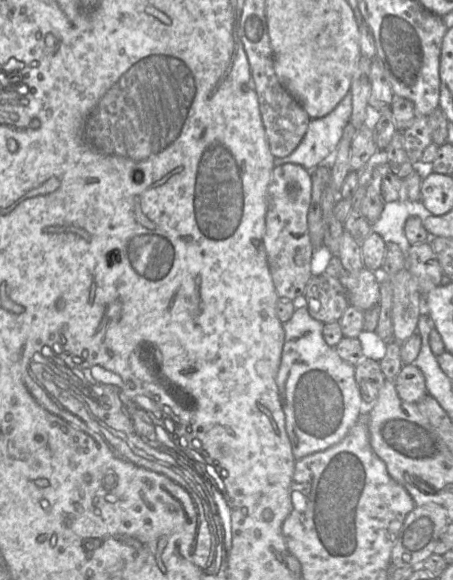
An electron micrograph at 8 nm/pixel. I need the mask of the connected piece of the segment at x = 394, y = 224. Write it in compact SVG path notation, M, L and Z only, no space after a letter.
M421 201L386 202L379 219L372 224L372 231L378 233L383 240L398 244L405 252L411 245L404 233L405 222L409 217L423 219L431 213Z

